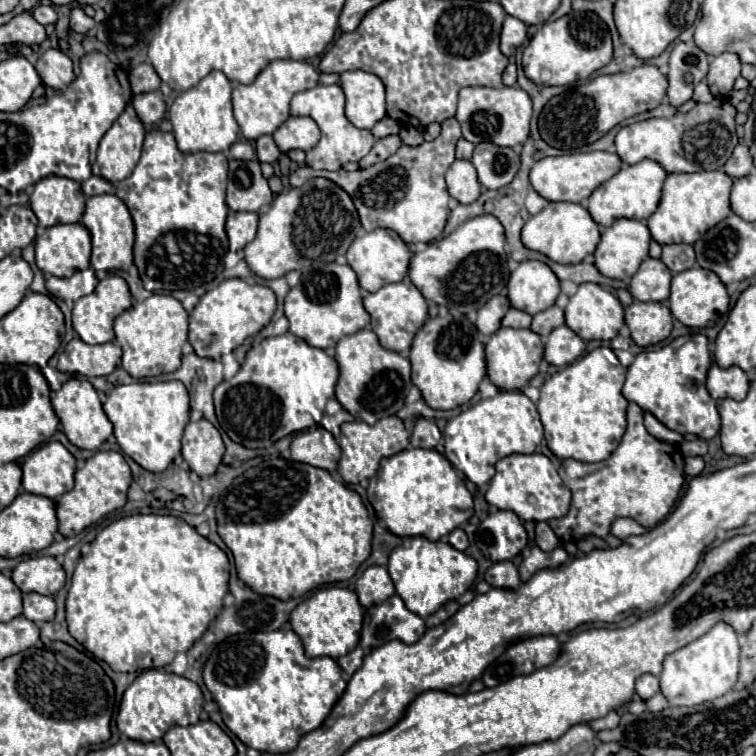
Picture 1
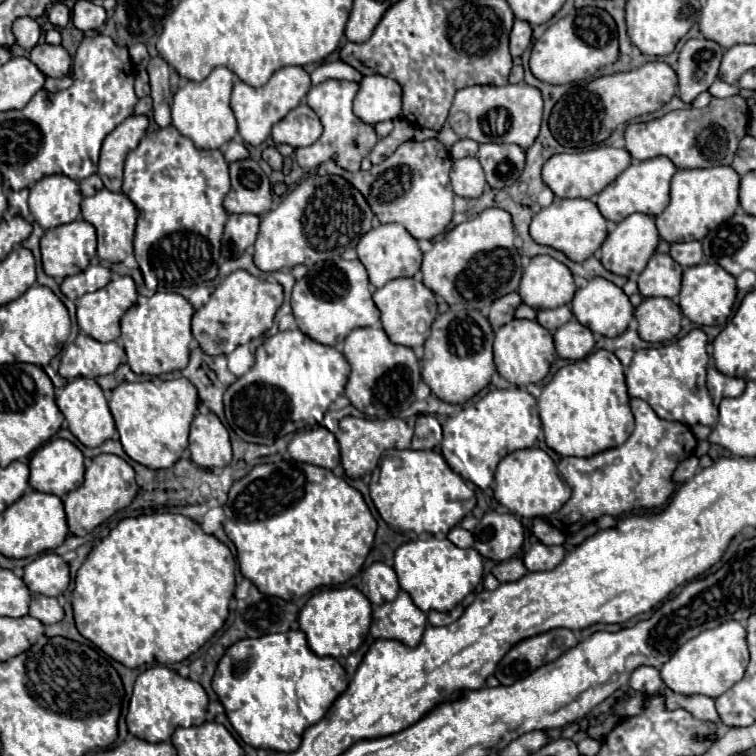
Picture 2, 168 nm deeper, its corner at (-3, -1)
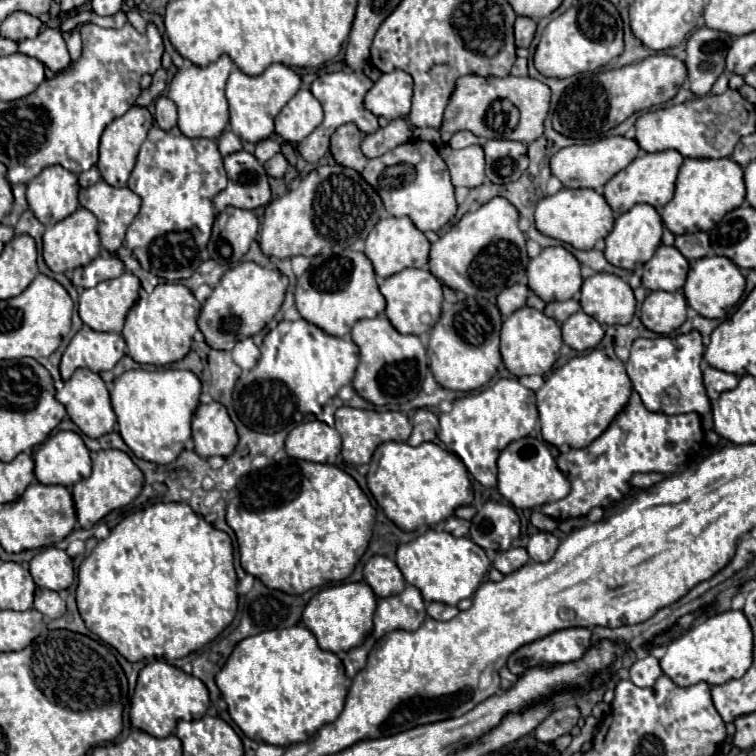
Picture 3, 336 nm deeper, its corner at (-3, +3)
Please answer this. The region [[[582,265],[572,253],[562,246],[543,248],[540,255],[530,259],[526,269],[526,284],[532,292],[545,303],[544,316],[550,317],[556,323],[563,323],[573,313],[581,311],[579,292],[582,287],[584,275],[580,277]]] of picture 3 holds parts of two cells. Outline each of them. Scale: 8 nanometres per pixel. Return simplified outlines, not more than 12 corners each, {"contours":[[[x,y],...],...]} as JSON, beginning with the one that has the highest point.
{"contours":[[[562,246],[530,259],[526,284],[544,303],[579,296],[582,265]],[[579,296],[546,303],[544,316],[559,324],[581,311]]]}

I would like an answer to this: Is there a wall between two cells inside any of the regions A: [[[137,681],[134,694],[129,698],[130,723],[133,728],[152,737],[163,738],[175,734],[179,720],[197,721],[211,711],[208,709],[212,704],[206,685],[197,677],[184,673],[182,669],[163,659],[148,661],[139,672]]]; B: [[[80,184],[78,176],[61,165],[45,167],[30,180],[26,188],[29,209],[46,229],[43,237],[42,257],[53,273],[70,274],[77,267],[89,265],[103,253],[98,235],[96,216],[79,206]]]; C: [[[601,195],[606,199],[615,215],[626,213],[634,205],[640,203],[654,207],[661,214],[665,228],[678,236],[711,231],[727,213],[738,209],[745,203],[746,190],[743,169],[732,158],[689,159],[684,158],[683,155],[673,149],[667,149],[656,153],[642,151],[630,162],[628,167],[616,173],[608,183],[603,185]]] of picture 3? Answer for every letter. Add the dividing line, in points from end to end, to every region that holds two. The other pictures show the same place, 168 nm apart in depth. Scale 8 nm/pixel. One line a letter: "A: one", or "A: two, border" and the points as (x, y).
A: one
B: two, border (79, 206), (68, 216), (46, 228)
C: two, border (684, 158), (677, 170), (673, 194), (660, 213)

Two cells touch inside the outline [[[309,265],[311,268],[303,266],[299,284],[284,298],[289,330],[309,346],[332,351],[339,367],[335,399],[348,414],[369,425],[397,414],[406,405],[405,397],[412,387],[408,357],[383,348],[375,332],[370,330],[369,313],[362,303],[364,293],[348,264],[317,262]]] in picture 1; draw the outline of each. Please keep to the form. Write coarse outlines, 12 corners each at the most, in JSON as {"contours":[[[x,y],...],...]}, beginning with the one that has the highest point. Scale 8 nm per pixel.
{"contours":[[[348,264],[303,266],[284,298],[289,330],[332,351],[370,329]],[[373,330],[341,337],[335,399],[372,425],[412,387],[408,357]]]}

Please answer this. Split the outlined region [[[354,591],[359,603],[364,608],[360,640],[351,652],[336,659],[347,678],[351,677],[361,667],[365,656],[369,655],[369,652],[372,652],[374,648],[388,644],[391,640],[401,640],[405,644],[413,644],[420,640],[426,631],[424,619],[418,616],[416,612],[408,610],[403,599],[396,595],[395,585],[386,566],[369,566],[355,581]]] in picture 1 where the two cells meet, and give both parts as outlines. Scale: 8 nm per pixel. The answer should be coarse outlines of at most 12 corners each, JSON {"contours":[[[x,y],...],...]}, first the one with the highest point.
{"contours":[[[371,565],[355,581],[362,608],[396,595],[386,566]],[[393,595],[364,609],[357,646],[336,659],[349,678],[374,648],[413,644],[426,625]]]}

